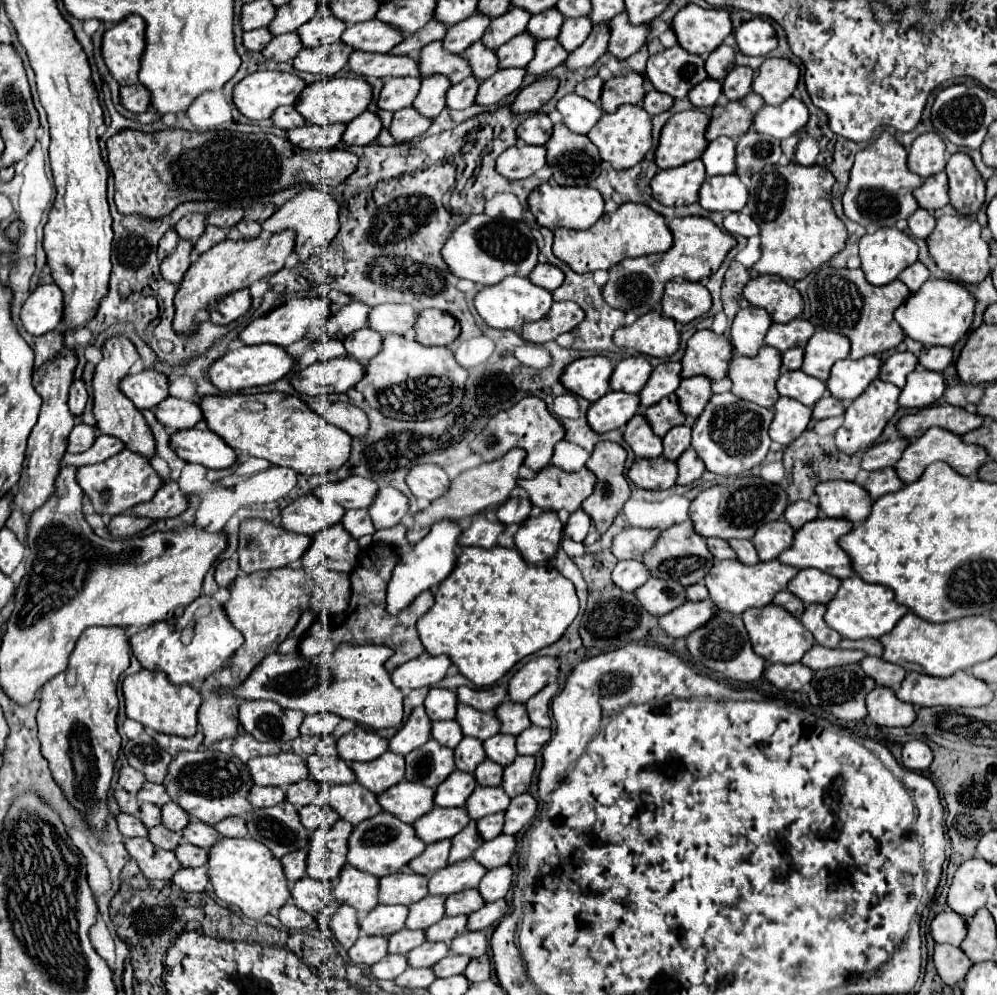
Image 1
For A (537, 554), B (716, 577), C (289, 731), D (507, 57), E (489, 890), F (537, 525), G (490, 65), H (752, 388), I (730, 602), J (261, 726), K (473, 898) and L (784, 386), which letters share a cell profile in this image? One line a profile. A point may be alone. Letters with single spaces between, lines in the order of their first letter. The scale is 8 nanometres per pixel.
A F
B I
C J
D
E
G
H
K
L

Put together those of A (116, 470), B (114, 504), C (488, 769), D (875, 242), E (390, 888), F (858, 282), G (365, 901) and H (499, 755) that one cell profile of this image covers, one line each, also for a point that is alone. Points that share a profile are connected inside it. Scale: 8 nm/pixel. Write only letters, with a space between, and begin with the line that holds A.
A B
C
D
E
F
G
H

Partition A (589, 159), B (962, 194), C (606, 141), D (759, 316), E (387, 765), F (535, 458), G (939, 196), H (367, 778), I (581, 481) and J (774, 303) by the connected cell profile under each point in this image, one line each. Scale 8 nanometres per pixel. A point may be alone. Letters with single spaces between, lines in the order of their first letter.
A
B
C
D
E H
F
G
I
J

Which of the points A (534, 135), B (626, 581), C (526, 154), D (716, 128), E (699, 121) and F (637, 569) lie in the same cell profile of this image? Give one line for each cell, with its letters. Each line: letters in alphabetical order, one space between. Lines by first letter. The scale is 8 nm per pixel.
A
B F
C
D
E

